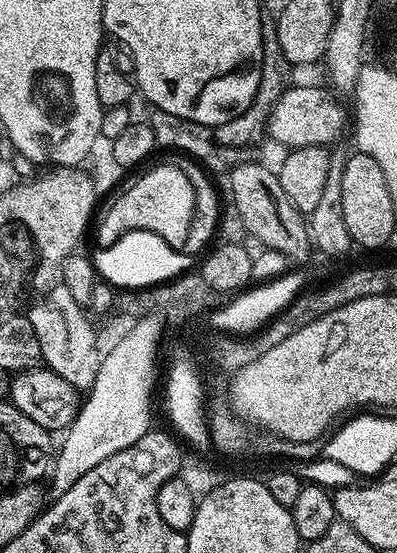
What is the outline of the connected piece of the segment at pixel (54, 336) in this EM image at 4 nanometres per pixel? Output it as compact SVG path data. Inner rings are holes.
M62 285L53 287L44 297L36 311L27 312L30 325L34 325L34 333L38 333L43 366L58 373L58 377L75 387L77 392L87 393L94 385L94 377L98 377L102 358L102 347L96 344L96 331L88 320L89 312L82 309L82 304L70 297L70 289Z

